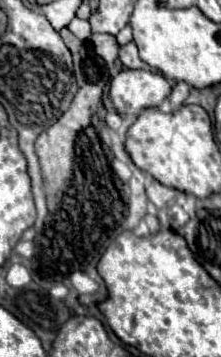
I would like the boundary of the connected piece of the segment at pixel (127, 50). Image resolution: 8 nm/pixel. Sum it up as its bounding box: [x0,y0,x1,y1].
[119,42,151,70]

